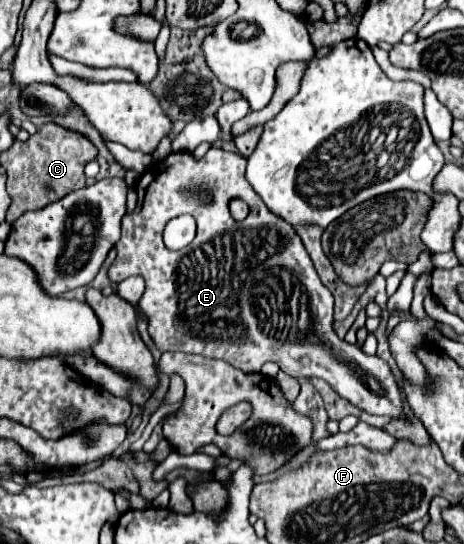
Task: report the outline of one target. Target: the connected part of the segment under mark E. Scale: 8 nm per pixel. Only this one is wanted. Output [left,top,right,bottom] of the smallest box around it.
[107,148,401,416]

